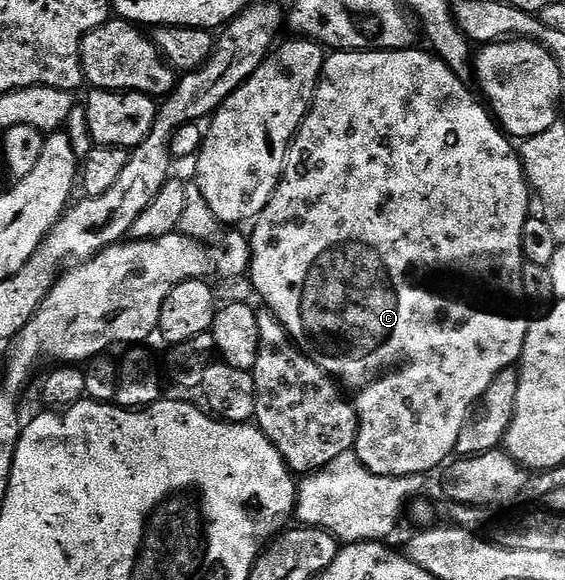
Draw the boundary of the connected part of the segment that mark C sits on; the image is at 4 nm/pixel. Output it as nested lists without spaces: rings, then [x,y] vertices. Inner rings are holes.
[[[418,49],[340,50],[323,61],[314,102],[290,144],[282,179],[264,212],[254,219],[254,231],[248,234],[248,279],[253,293],[262,297],[261,305],[278,317],[294,345],[349,391],[358,414],[358,438],[354,441],[353,453],[358,455],[364,468],[393,478],[426,476],[429,470],[437,471],[454,454],[464,424],[470,421],[474,407],[484,392],[488,392],[492,380],[496,380],[500,372],[511,369],[522,357],[528,325],[527,319],[522,319],[514,307],[518,273],[524,261],[521,233],[532,214],[532,191],[522,171],[519,151],[500,129],[491,111],[470,95],[471,87],[461,82],[433,53],[425,54]]]

